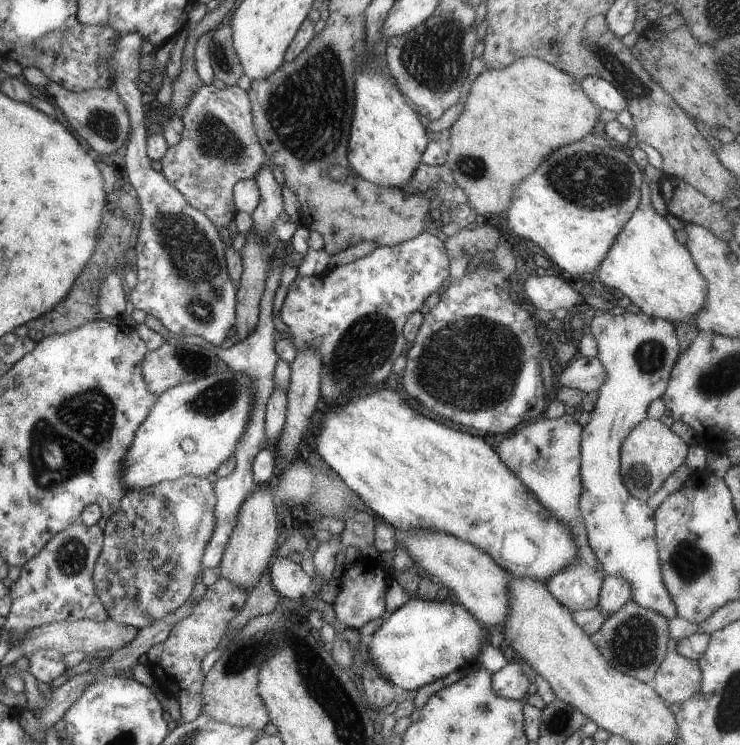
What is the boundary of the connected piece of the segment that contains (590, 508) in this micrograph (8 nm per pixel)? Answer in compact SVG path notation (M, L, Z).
M607 311L597 314L597 316L588 316L587 328L589 333L596 339L597 355L595 356L601 364L603 371L605 372L604 382L602 386L597 390L597 400L595 400L595 406L593 410L589 412L589 422L583 426L580 433L580 480L582 485L582 492L579 496L579 509L580 516L588 537L588 546L594 553L596 560L600 563L602 570L606 575L618 575L624 580L629 582L632 589L631 600L637 602L640 606L645 609L657 612L662 615L665 619L669 620L676 616L674 605L671 603L667 592L664 590L664 585L660 574L660 563L658 560L658 553L656 548L656 541L654 538L654 511L646 506L645 502L639 501L637 498L631 497L628 491L623 487L621 478L619 475L620 466L620 445L622 444L623 438L641 421L646 418L646 411L648 405L656 399L661 398L667 389L668 382L670 380L670 373L678 355L680 354L679 344L677 342L675 330L673 324L667 320L662 320L656 317L651 317L645 314L629 314L623 313L619 316L612 316Z

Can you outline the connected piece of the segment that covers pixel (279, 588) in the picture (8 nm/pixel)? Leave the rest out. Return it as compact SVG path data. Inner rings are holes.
M276 556L268 573L266 579L272 583L272 589L277 595L295 601L312 595L312 579L303 572L299 564L294 564L288 558Z

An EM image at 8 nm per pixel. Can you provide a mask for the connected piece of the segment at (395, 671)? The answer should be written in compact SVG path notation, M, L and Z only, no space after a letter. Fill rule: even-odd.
M413 596L394 612L386 614L382 621L381 626L365 639L367 662L379 677L403 693L474 665L480 646L488 642L477 620L452 598L432 602Z

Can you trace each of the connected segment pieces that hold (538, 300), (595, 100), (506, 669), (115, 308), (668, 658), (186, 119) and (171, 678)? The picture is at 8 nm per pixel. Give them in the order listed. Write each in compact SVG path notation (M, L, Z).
M552 274L530 277L521 290L535 309L579 310L585 307L585 298L574 292L562 279Z
M587 76L579 82L582 94L599 109L619 113L626 109L623 96L609 83L598 77Z
M506 662L497 672L492 674L491 689L499 697L523 702L527 698L529 685L533 680L529 680L521 672L519 662Z
M117 272L107 274L102 279L96 297L99 318L119 320L127 304L123 287L122 275Z
M669 646L650 684L655 693L669 704L682 702L692 696L699 682L700 669L697 660L678 656L673 646Z
M202 85L188 99L180 120L180 140L175 145L169 145L165 155L159 160L160 172L183 196L188 206L201 212L217 229L224 226L231 230L236 213L232 202L233 186L239 180L253 178L266 163L266 157L253 129L247 94L236 85L230 85L223 90L217 90L212 85Z
M219 577L211 586L207 586L205 594L195 606L192 606L192 612L186 618L183 618L171 630L163 642L151 646L151 649L145 652L145 662L150 670L151 676L157 679L159 685L167 692L173 694L175 700L179 703L181 712L181 722L193 721L200 716L200 687L203 685L204 676L200 670L201 660L210 651L214 650L219 644L221 637L226 633L228 622L235 617L244 606L248 592L242 587L236 586L225 578Z

